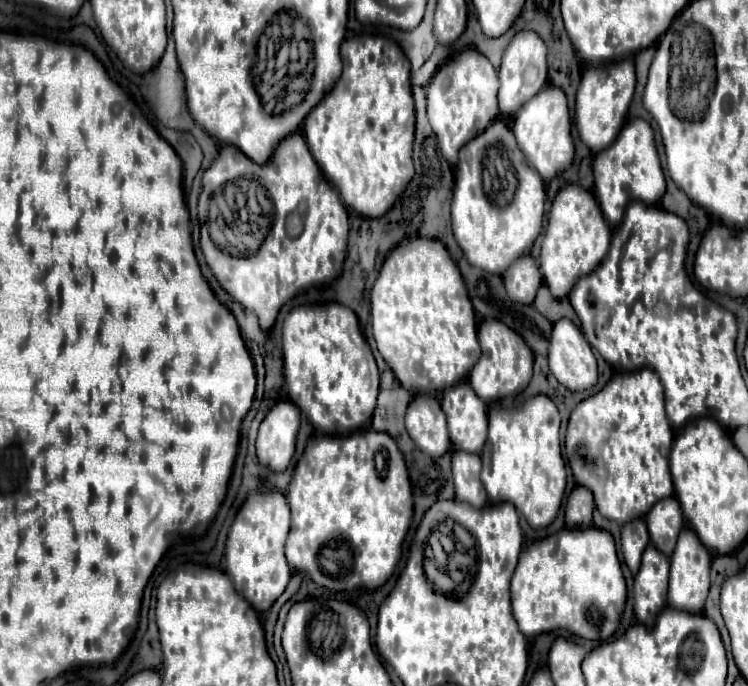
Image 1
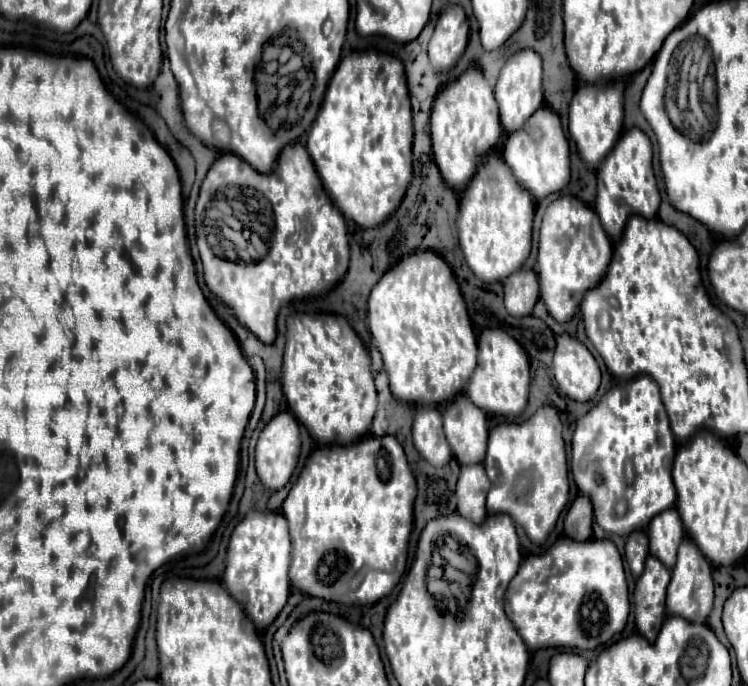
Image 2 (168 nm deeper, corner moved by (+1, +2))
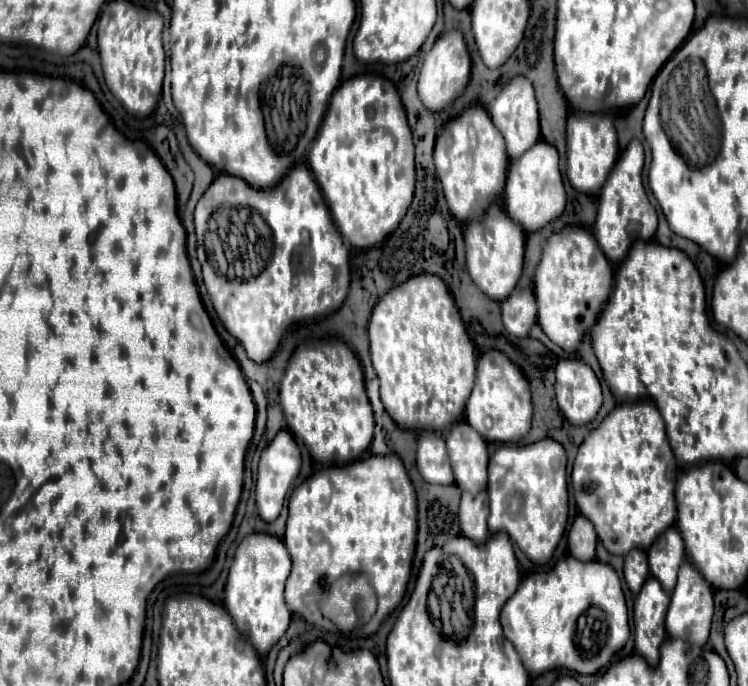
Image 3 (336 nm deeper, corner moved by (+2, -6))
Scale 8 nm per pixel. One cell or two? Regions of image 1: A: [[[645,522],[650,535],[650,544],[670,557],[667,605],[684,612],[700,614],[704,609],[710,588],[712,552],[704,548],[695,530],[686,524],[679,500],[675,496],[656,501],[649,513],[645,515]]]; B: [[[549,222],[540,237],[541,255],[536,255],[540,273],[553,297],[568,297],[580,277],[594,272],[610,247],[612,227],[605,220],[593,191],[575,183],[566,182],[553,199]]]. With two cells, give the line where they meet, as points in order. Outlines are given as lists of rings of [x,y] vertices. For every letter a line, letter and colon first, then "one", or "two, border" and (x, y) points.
A: two, border (685, 523), (677, 535), (671, 556)
B: one

